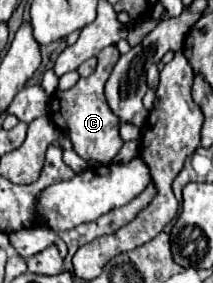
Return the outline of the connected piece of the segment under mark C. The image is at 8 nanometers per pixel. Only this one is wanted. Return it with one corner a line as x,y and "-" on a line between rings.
115,44
103,48
97,56
97,68
89,78
79,78
79,82
71,88
71,90
57,90
51,96
51,104
49,104
49,116
55,122
55,126
67,134
73,142
75,152
85,158
85,160
97,160
101,164
107,164
115,158
115,154
121,150
123,140
119,136
119,126
121,126
121,118
109,108
105,94
103,94
103,86
105,80
111,74
111,68
115,66
115,62
119,60
119,50

